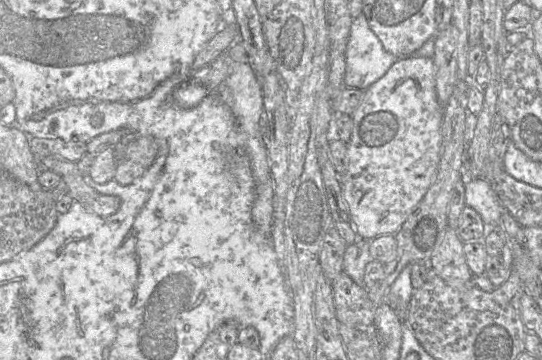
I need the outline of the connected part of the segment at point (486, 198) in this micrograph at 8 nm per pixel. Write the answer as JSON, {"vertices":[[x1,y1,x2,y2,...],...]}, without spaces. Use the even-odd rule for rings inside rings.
{"vertices":[[462,167,466,206,473,208,487,227,496,227,505,210,494,187,483,178,476,178,472,171]]}

